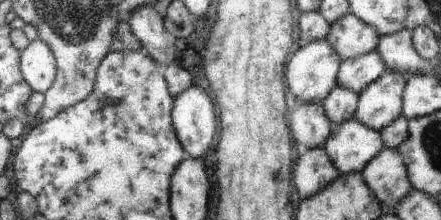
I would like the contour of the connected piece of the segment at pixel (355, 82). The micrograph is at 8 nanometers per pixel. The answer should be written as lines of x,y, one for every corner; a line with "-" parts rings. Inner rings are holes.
375,50
341,62
336,84
359,95
366,86
377,80
386,70
386,62

